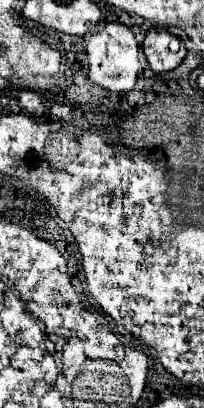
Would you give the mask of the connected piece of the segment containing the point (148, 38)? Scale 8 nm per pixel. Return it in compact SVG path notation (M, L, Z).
M151 28L145 34L143 52L147 56L147 62L149 62L151 70L157 72L157 74L177 68L185 58L185 46L181 46L179 52L169 50L171 38L173 38L173 34L167 32L167 30L161 30L161 28Z

